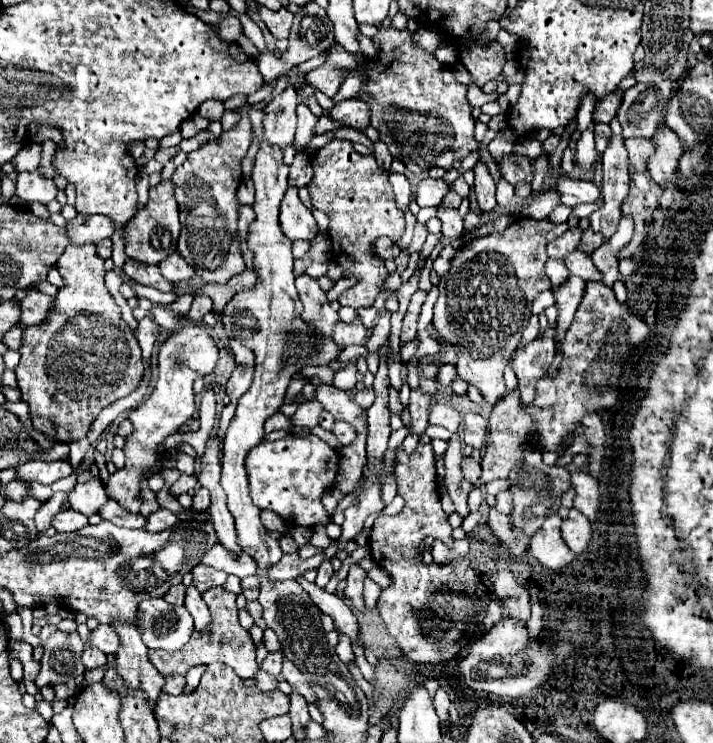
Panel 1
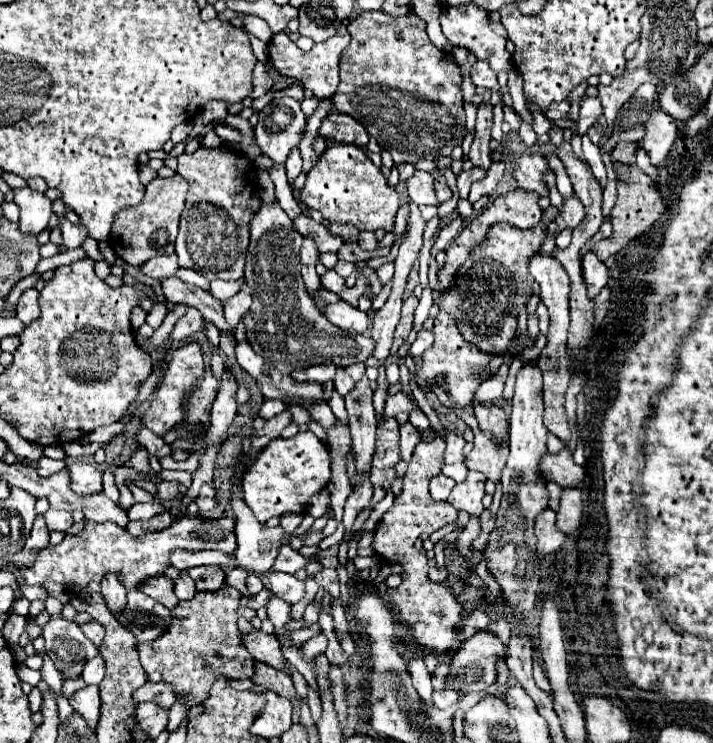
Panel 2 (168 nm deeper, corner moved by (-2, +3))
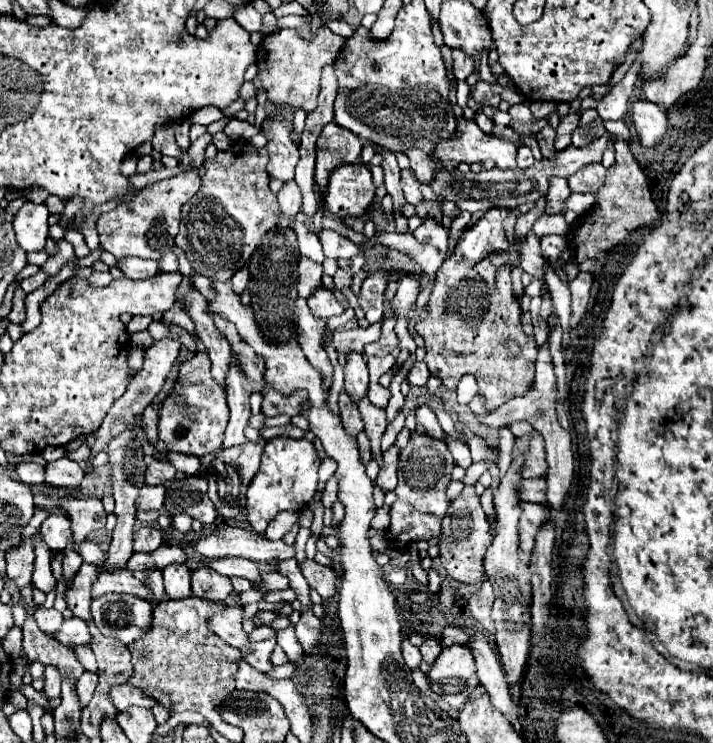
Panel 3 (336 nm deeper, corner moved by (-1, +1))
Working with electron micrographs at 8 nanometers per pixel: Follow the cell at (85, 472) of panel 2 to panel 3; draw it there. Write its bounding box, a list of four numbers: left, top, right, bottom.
[46,458,86,488]

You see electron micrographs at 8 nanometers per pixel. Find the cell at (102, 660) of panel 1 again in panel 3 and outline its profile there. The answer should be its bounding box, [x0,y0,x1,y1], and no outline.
[76,672,98,708]

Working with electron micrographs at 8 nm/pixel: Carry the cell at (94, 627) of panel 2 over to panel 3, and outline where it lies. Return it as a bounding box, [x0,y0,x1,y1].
[54,618,90,646]

